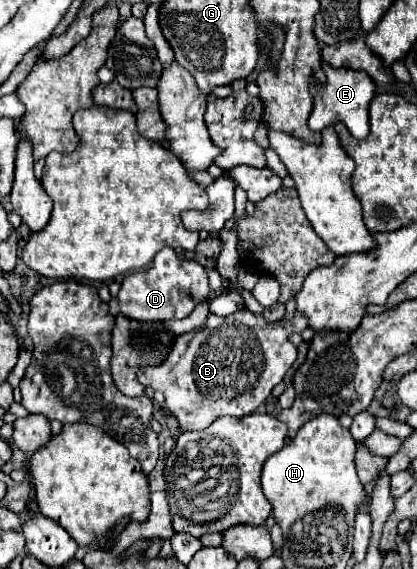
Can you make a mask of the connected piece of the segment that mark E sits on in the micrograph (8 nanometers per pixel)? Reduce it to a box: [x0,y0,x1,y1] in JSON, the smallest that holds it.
[308,64,376,140]

